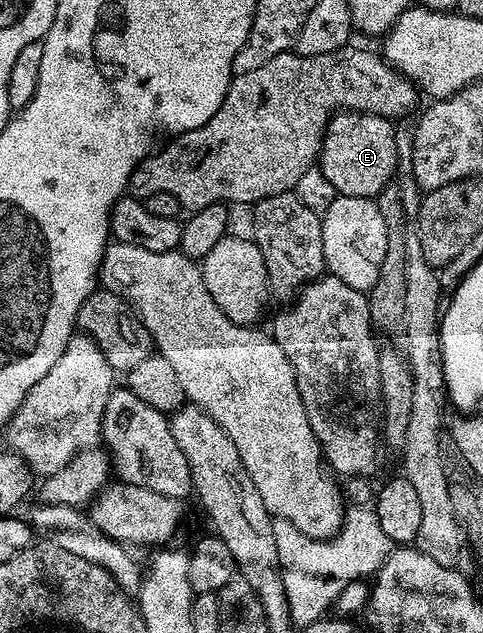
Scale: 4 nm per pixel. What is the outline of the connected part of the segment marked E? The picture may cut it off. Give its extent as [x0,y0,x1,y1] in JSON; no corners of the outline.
[318,112,399,198]

